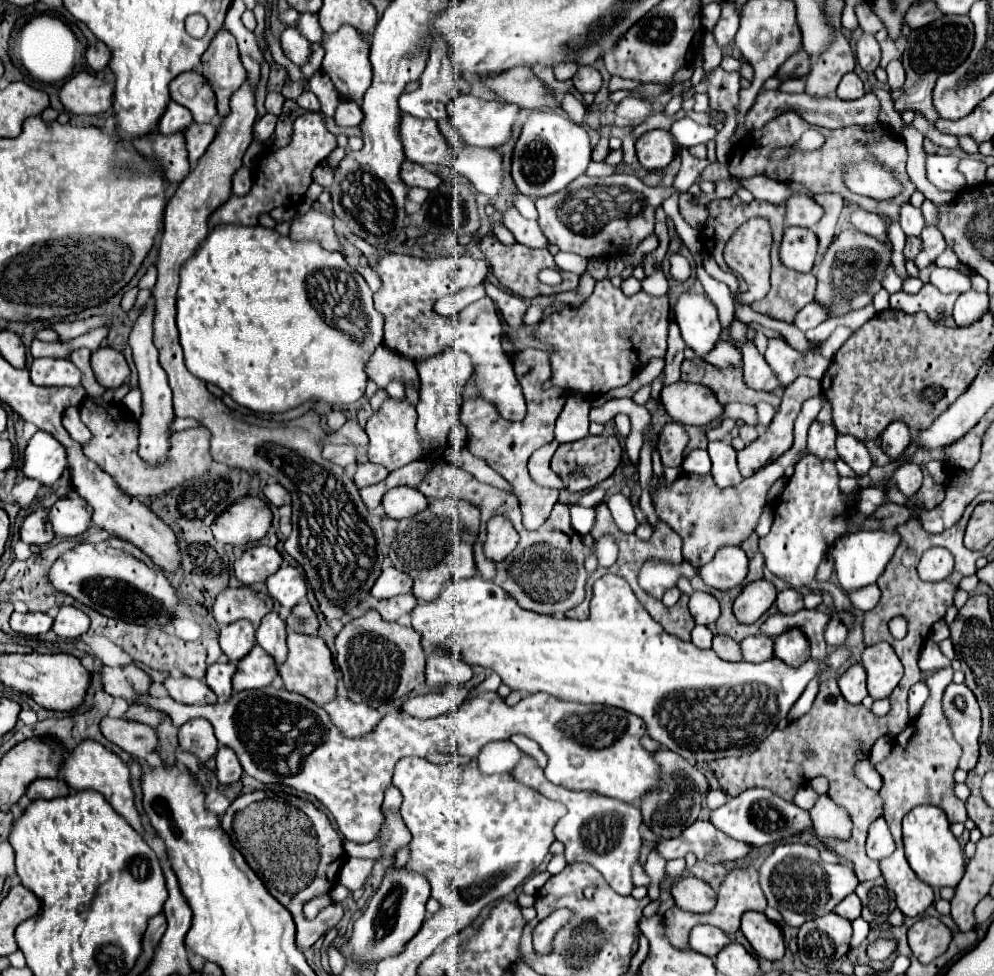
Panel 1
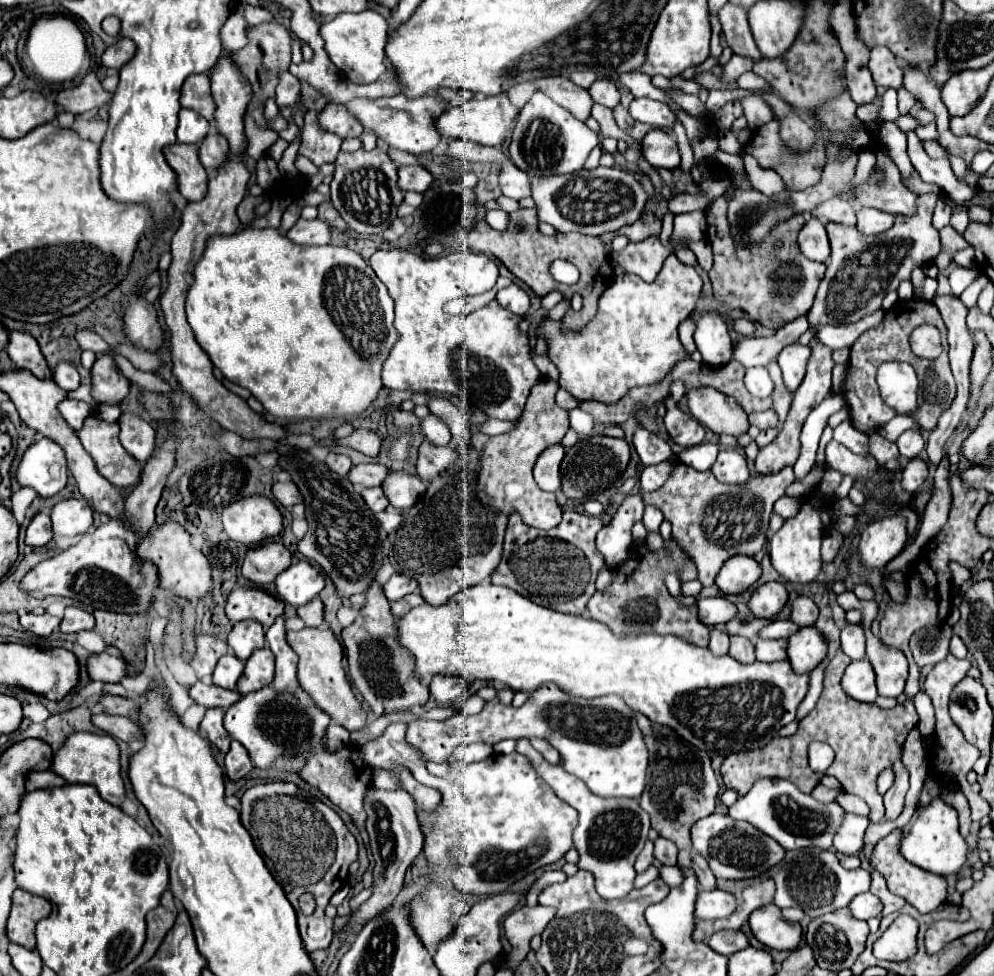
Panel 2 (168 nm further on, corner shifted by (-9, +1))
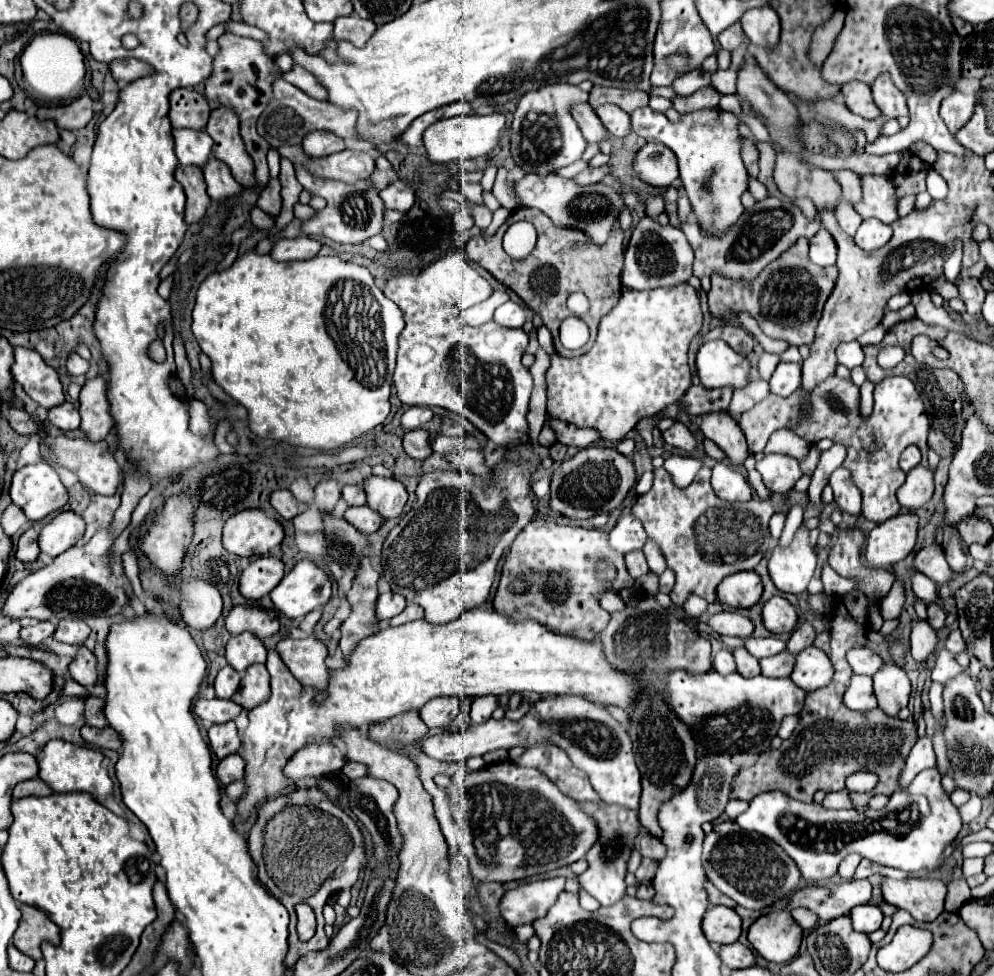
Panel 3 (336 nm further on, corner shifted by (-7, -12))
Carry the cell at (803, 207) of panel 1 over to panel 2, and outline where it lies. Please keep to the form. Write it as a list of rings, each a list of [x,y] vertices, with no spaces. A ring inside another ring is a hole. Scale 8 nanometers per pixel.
[[[839,197],[821,203],[815,211],[811,211],[811,215],[825,223],[835,221],[843,225],[855,225],[855,207],[849,201],[843,201]]]

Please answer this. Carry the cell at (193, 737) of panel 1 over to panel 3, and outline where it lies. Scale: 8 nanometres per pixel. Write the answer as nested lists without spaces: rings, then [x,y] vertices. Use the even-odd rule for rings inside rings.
[[[225,722],[225,724],[213,724],[209,728],[209,746],[215,752],[215,756],[219,760],[223,760],[225,756],[233,754],[239,750],[241,740],[237,736],[237,728],[235,722]]]

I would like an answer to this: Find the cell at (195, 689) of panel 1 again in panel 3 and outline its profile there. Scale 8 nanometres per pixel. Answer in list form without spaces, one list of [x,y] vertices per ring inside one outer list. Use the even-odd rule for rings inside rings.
[[[213,698],[213,700],[197,700],[195,702],[195,716],[199,716],[203,722],[207,724],[223,724],[233,720],[243,708],[237,706],[231,700],[221,700],[221,698]]]

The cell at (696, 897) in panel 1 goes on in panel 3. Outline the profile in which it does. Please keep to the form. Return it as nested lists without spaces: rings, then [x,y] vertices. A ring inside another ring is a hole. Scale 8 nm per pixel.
[[[711,906],[703,916],[701,928],[709,942],[733,944],[741,934],[741,918],[733,908]]]

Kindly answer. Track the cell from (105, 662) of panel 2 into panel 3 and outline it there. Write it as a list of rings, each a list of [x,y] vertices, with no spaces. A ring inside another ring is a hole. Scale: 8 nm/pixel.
[[[81,646],[79,656],[71,662],[69,674],[75,682],[83,684],[85,688],[91,688],[99,682],[99,672],[97,672],[97,658],[93,652],[89,652],[85,646]]]

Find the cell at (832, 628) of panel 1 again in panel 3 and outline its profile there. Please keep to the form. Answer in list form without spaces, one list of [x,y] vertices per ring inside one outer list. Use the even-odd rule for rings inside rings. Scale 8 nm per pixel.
[[[851,648],[847,652],[847,662],[853,668],[853,674],[865,674],[865,676],[873,676],[877,668],[883,664],[883,660],[869,648]]]

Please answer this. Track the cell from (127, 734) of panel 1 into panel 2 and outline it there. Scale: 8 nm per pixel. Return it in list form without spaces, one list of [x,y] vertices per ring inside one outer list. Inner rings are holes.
[[[99,713],[91,717],[93,725],[99,727],[101,731],[105,731],[107,735],[121,739],[121,741],[133,741],[133,739],[141,739],[143,733],[137,727],[135,721],[131,721],[129,717],[115,717],[115,715],[107,715],[107,713]]]

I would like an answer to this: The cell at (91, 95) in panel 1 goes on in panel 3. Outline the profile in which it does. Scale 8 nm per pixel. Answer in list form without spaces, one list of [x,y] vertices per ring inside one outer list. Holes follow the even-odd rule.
[[[83,94],[67,106],[43,106],[37,110],[37,118],[39,120],[51,118],[57,122],[59,128],[79,130],[87,126],[89,120],[93,118],[93,100],[87,94]]]

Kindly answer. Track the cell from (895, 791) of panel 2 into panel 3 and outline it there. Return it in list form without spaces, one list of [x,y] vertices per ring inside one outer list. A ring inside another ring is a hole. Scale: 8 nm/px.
[[[925,736],[921,740],[915,742],[915,746],[911,748],[911,754],[905,762],[905,768],[903,772],[899,774],[899,790],[905,790],[913,778],[925,770],[925,768],[933,768],[935,766],[935,752],[933,752],[933,744],[931,744],[931,738]]]

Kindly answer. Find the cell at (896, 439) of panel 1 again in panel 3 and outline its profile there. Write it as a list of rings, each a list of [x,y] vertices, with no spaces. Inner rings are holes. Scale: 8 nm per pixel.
[[[907,446],[903,452],[901,452],[901,460],[899,460],[899,466],[909,472],[911,468],[915,468],[917,464],[921,462],[921,450],[917,446]]]

